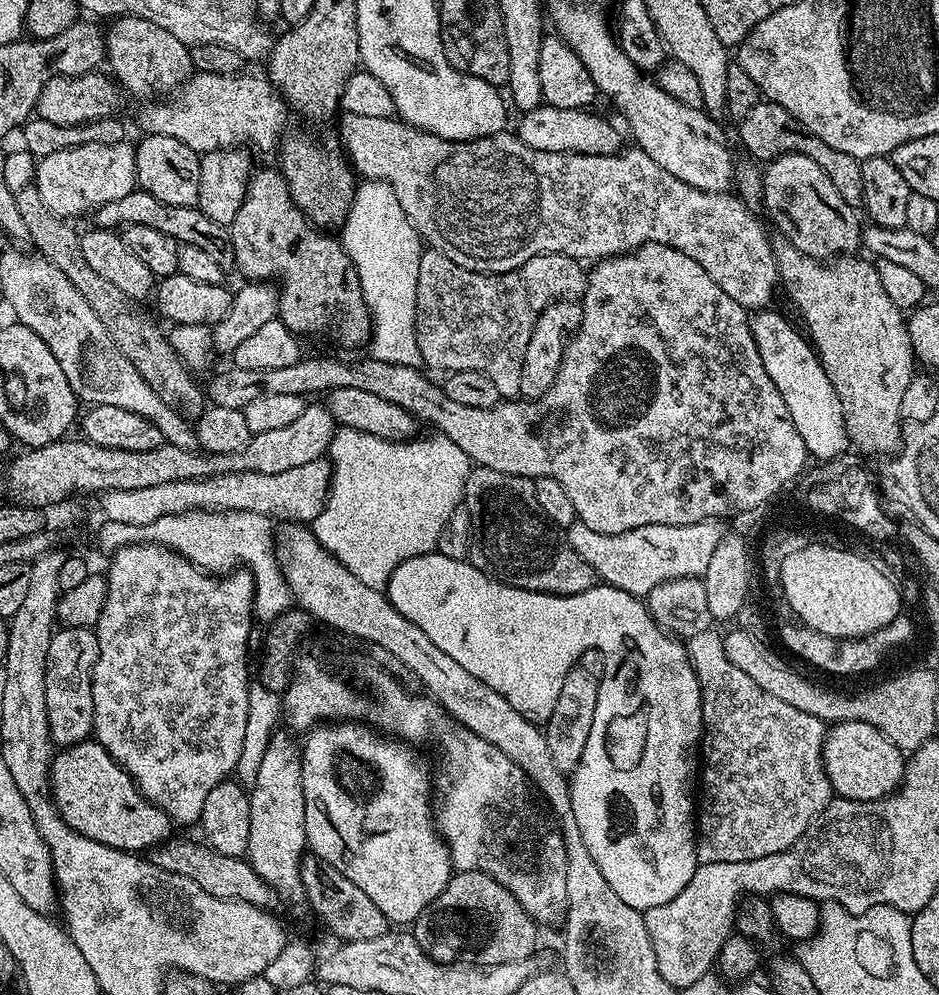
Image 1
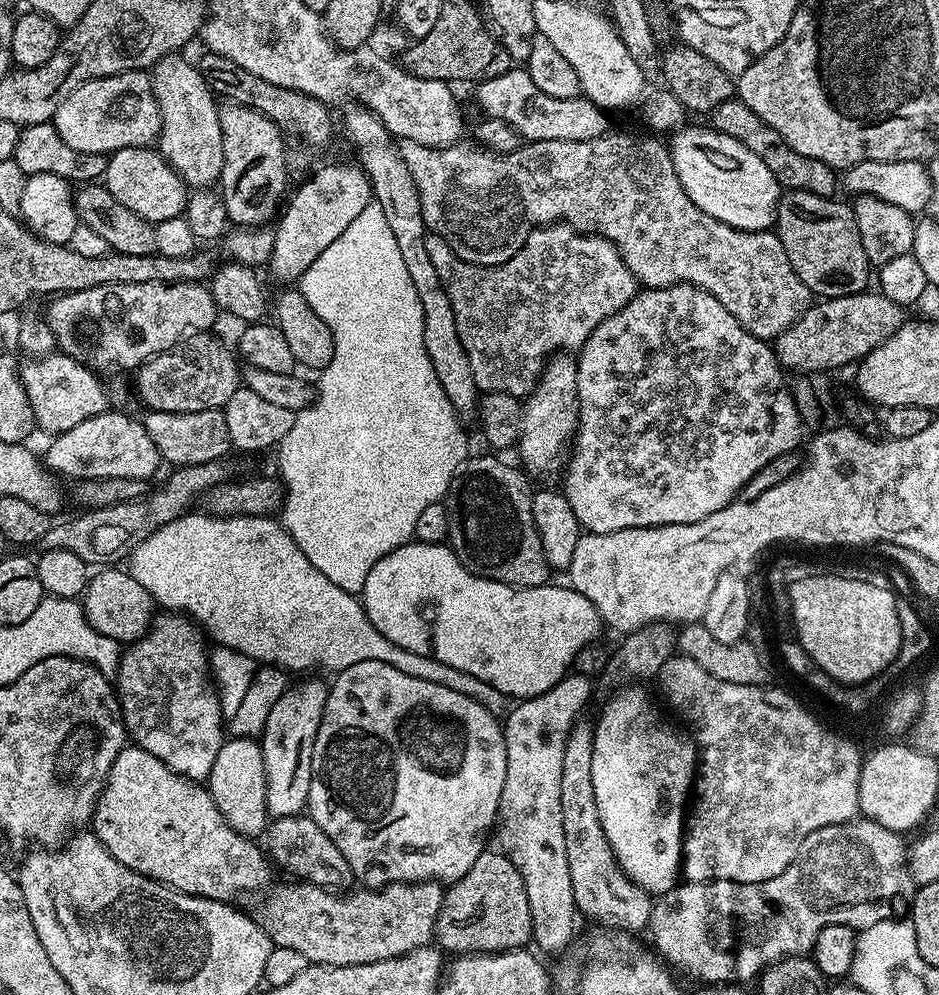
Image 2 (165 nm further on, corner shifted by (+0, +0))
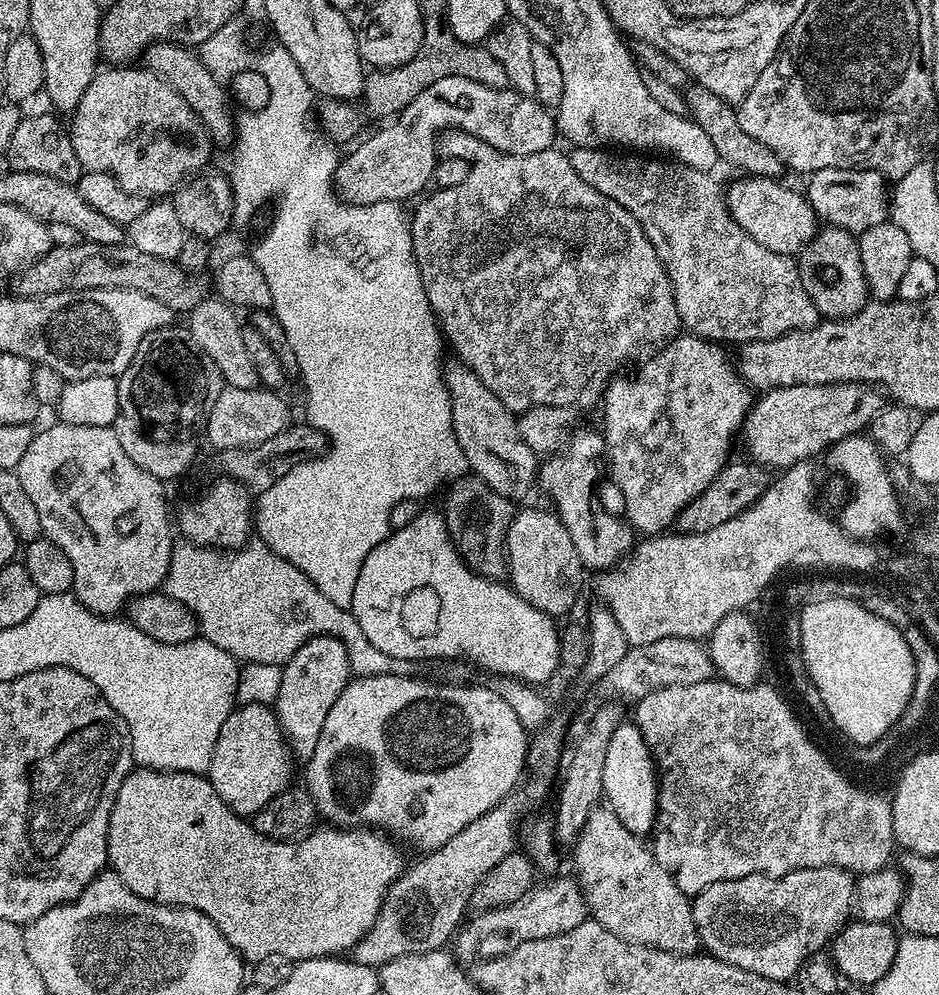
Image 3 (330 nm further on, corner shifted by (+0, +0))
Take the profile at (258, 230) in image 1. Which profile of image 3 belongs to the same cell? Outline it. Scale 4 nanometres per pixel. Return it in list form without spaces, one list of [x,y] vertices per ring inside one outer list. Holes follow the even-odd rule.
[[[158,40],[144,51],[142,64],[159,80],[167,82],[186,102],[186,106],[190,106],[190,110],[196,112],[196,116],[203,122],[204,128],[211,136],[213,145],[233,143],[236,135],[236,120],[234,112],[232,116],[233,105],[230,103],[229,89],[210,74],[210,70],[191,47],[173,44],[171,40]]]

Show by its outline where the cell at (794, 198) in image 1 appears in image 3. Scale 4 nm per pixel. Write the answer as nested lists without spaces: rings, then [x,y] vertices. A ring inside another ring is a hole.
[[[831,226],[821,227],[816,237],[799,253],[798,267],[802,286],[806,286],[806,294],[821,317],[845,320],[869,304],[866,274],[862,274],[860,241],[853,233]]]

